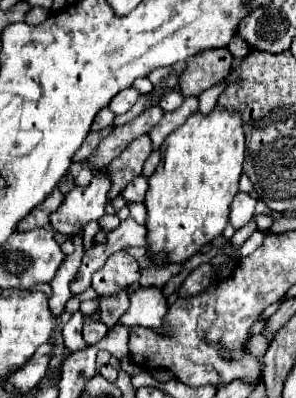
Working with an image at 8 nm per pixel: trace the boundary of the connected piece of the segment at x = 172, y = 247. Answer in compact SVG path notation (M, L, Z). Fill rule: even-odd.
M216 105L208 115L192 113L188 121L172 131L162 147L162 159L148 179L148 251L166 251L170 261L190 259L202 245L216 239L228 225L228 207L238 193L244 161L244 131L238 111Z

